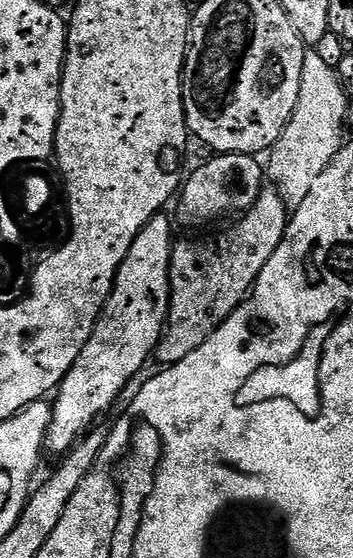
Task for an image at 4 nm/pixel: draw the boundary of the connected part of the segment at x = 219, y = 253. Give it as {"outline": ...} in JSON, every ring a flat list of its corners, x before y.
{"outline":[[268,185,261,190,251,209,243,212,233,222,237,223,229,231,222,232,213,243,204,243,201,247,195,247,192,243,177,242,173,246,170,265,172,296,168,299,166,334,154,352,155,362,160,362,160,365,171,365,182,361,182,357,190,357,190,353,194,353,198,345,207,341,239,309,240,304,248,298,266,261,274,257,274,249,278,249,278,245,284,240,289,218,290,208,285,203,283,195,275,186]]}

